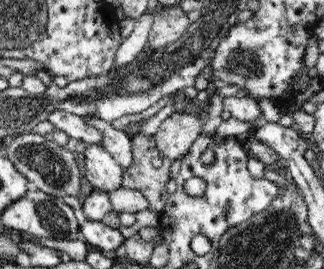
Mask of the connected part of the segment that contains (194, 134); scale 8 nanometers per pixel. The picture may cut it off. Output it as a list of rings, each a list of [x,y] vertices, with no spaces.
[[[175,111],[163,120],[153,138],[161,155],[172,161],[188,154],[197,137],[201,135],[203,124],[195,114]]]

